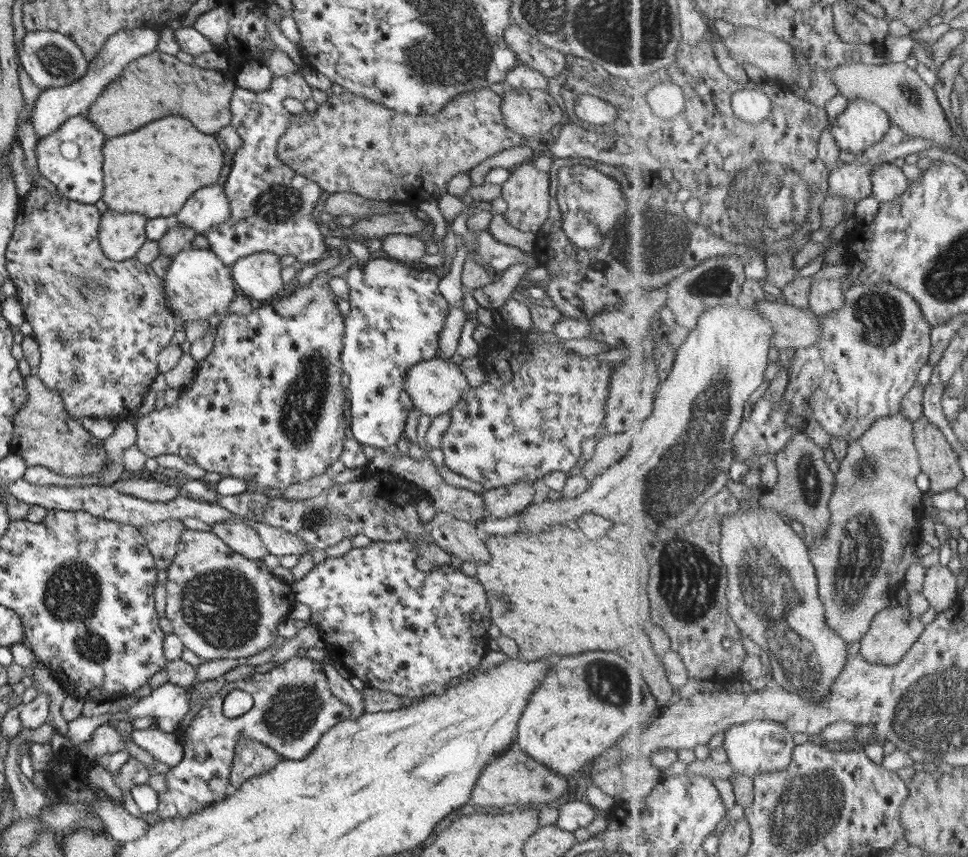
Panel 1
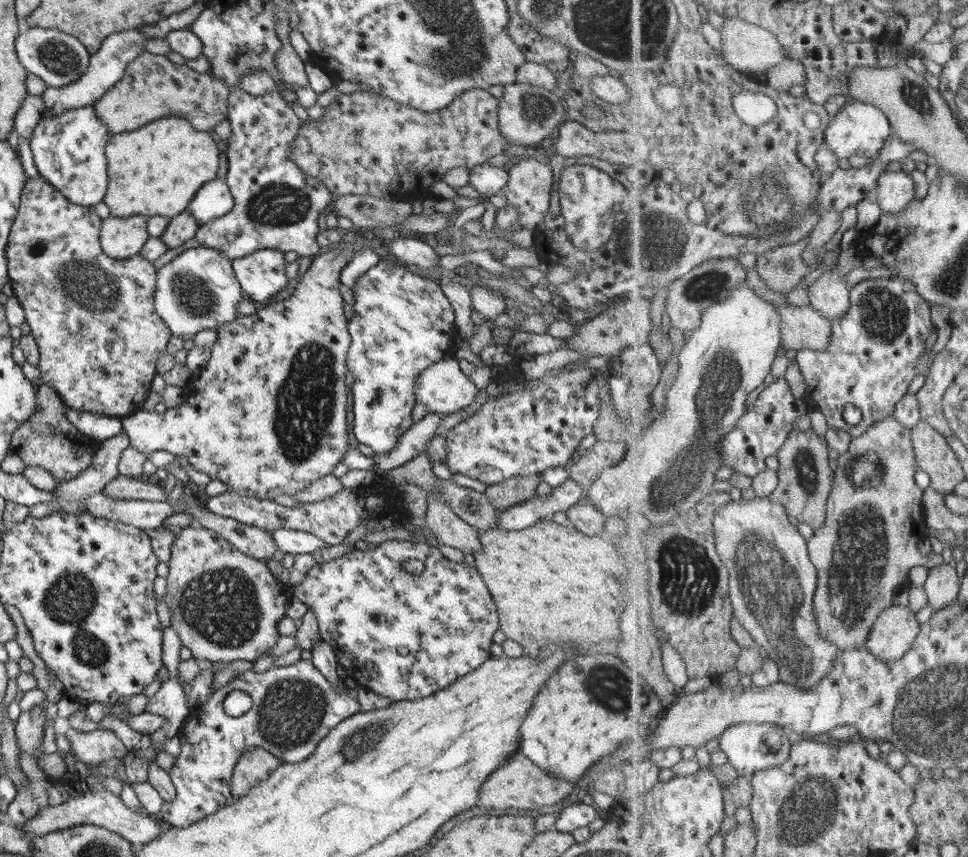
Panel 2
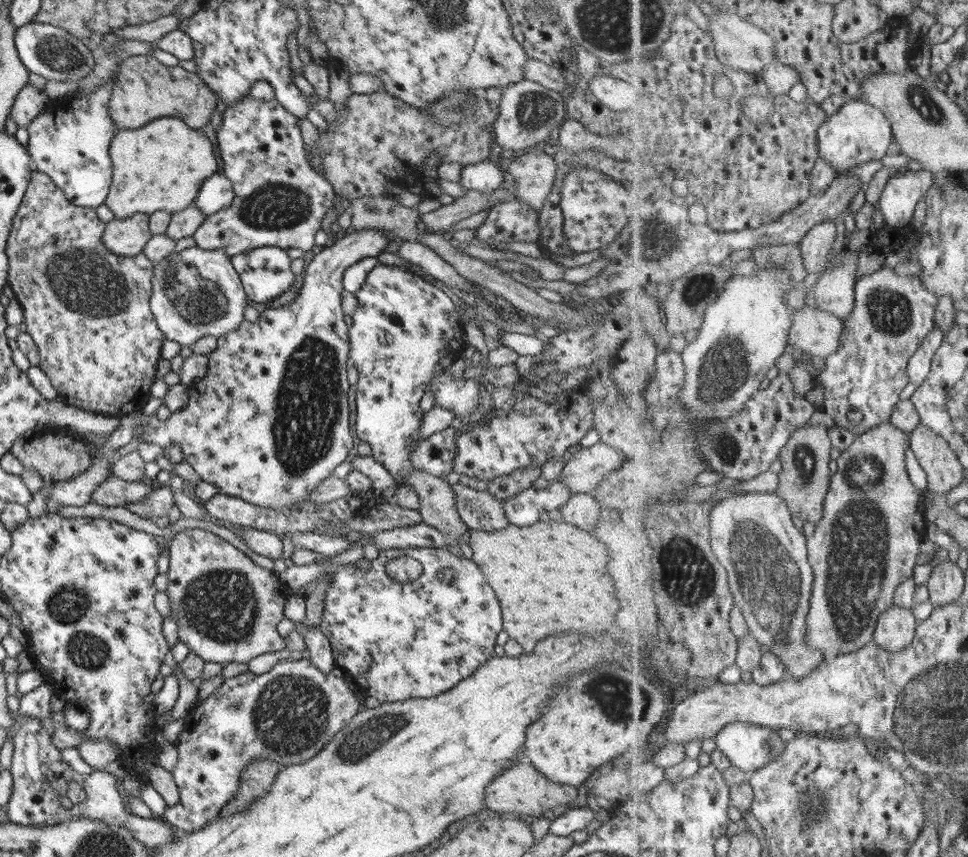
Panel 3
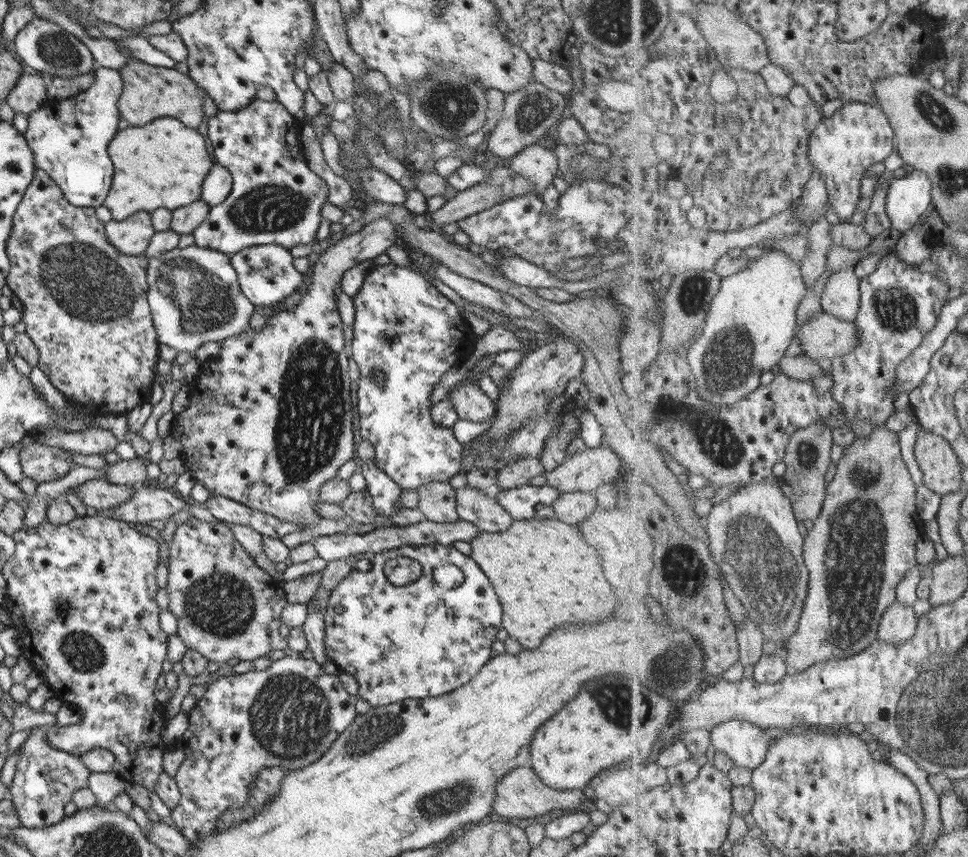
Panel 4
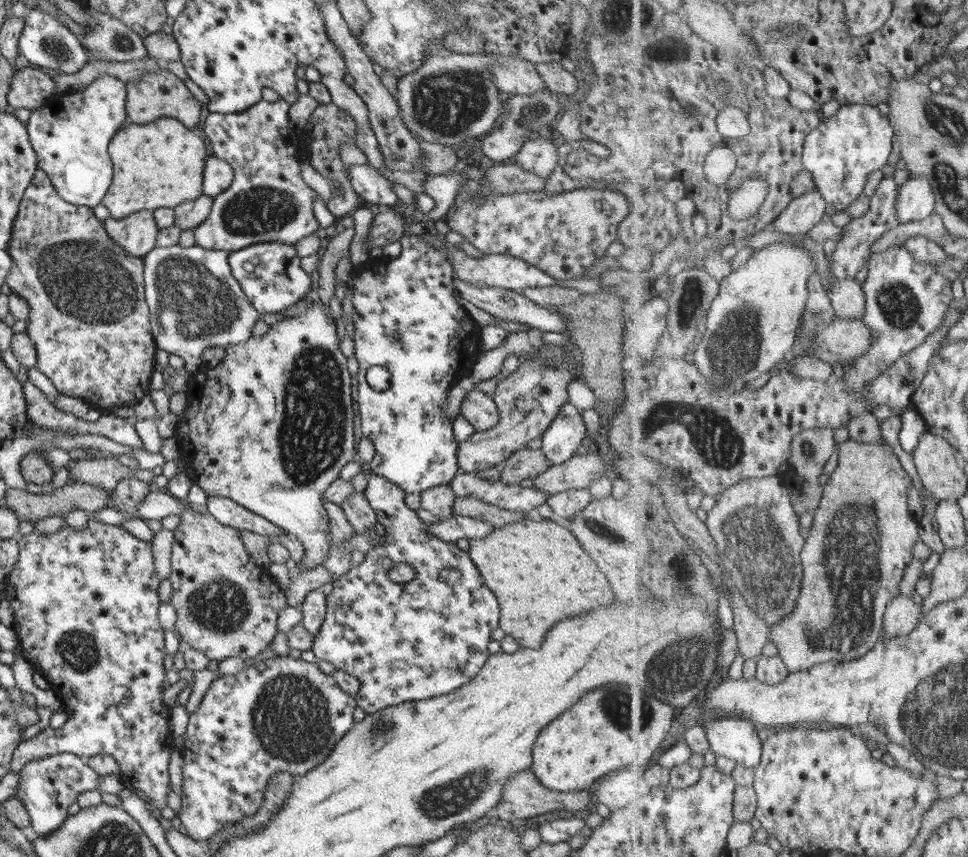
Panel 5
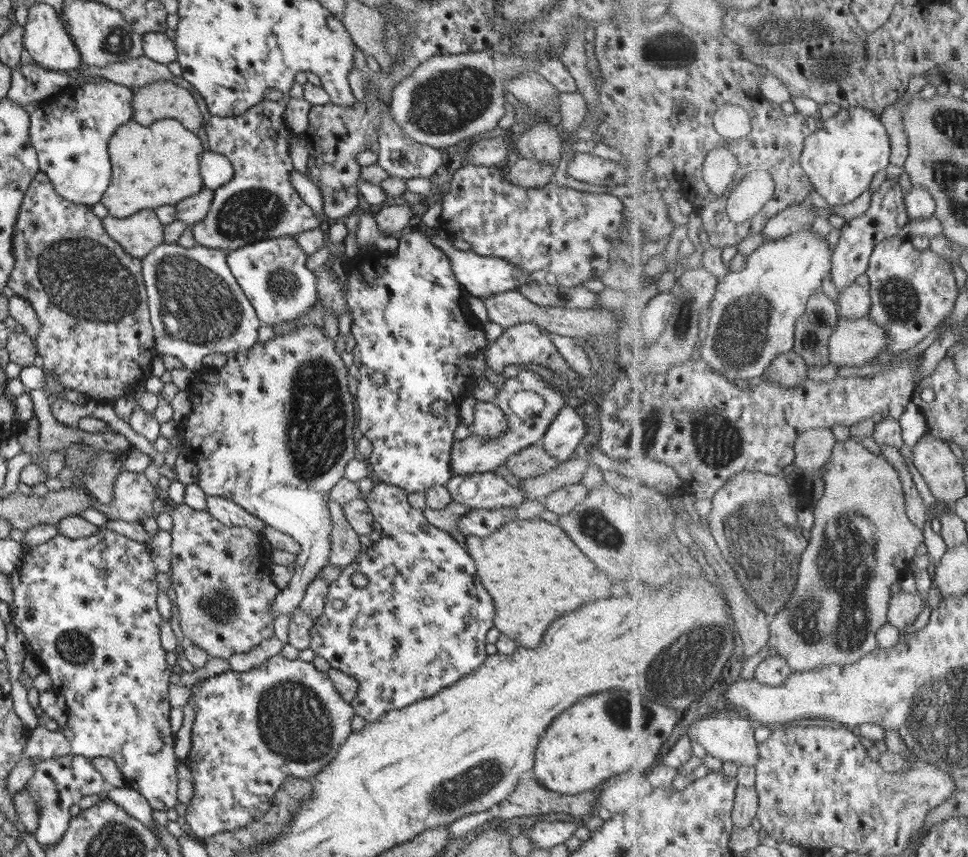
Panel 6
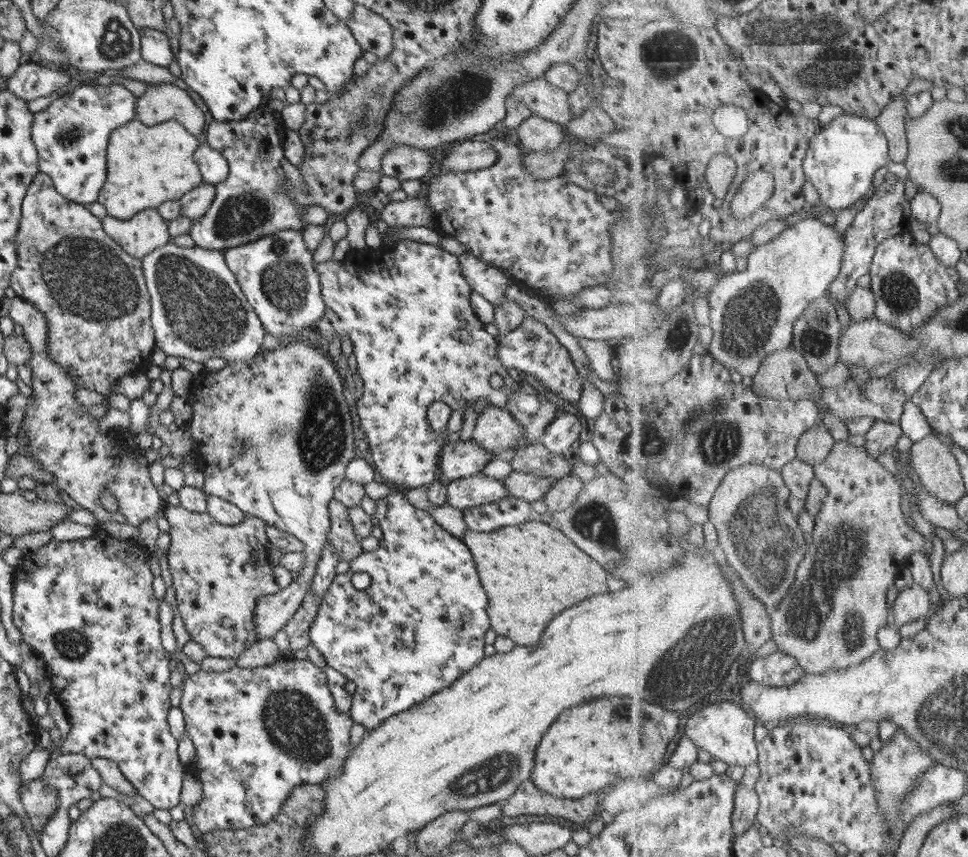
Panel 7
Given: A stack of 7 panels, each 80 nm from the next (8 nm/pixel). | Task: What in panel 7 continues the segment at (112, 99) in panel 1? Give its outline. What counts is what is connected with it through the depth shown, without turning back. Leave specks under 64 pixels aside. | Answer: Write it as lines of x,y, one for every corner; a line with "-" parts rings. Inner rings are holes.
167,83
147,86
145,92
135,100
135,114
143,125
176,121
195,137
201,134
205,124
203,113
195,106
187,92

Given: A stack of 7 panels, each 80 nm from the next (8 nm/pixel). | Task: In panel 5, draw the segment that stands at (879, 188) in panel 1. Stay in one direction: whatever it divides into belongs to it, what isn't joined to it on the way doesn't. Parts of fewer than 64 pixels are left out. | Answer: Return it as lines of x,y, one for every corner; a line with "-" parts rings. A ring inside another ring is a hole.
910,176
900,186
895,208
903,224
927,218
936,211
936,197
931,183
922,176

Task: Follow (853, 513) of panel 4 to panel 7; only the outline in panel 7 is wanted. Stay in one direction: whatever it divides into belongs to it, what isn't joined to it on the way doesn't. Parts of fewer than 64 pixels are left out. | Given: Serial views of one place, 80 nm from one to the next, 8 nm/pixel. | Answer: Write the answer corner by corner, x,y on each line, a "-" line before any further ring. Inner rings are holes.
847,440
835,441
825,460
813,465
813,472
815,472
814,479
819,480
827,488
829,496
825,498
819,514
813,519
812,544
809,545
803,560
799,562
795,570
794,586
790,588
787,600
777,606
775,611
771,613
771,618
773,640
775,640
778,648
794,656
799,661
799,666
805,669
807,674
826,674
828,671
839,671
840,669
850,668
852,665
861,664
863,660
874,656
882,648
878,634
879,630
887,626
887,620
891,620
891,604
895,588
899,585
900,577
903,576
903,570
910,565
909,559
911,556
915,552
922,551
927,541
919,532
916,532
915,528
913,529
905,522
905,514
901,510
901,485
897,482
897,478
885,470
883,464
879,464
878,459
872,458
872,455
868,454
864,446
855,447
855,444
848,444

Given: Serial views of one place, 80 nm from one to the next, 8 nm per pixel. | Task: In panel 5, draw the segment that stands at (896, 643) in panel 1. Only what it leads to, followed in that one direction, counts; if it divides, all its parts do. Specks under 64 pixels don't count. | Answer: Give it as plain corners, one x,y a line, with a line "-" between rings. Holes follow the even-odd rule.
903,594
897,596
887,608
883,634
889,638
910,635
919,626
921,616
917,602

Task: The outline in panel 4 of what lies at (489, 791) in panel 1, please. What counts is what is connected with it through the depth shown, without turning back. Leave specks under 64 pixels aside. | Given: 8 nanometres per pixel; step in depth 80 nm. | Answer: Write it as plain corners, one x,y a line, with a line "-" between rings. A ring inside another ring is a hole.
519,767
510,770
505,776
501,777
494,789
492,812
505,820
527,819
531,821
533,817
543,816
543,814
547,814
549,810
555,810
555,808
573,808
573,810
576,810
590,805
589,802
585,806
581,804
583,792
579,789
555,789
545,786
531,767

